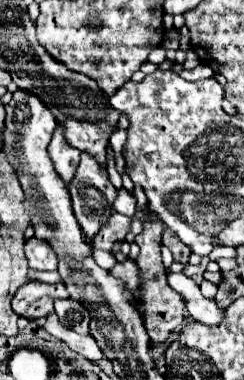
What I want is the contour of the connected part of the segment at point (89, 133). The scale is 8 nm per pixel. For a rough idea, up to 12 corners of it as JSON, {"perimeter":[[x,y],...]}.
{"perimeter":[[62,120],[70,146],[106,162],[118,122]]}

